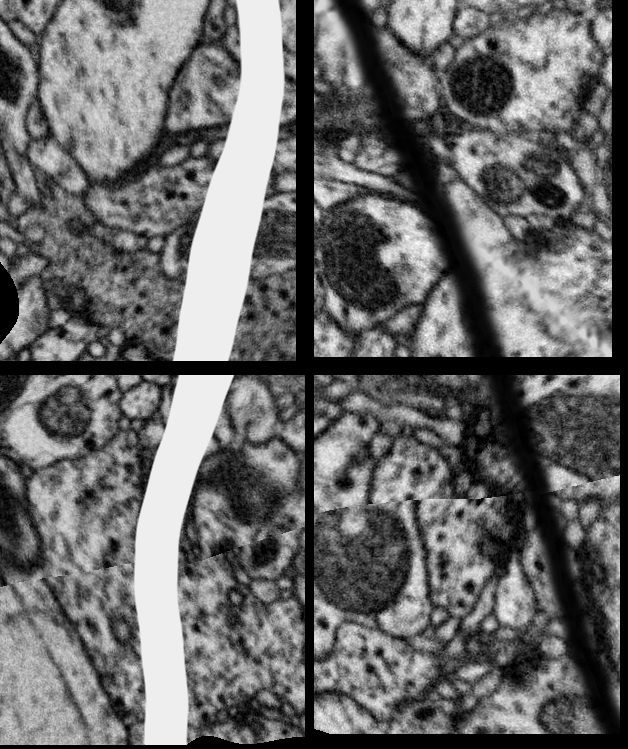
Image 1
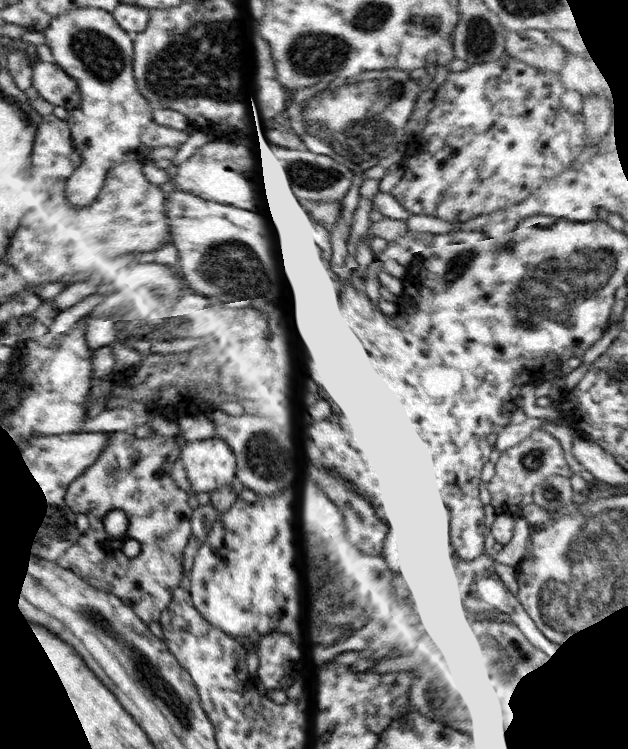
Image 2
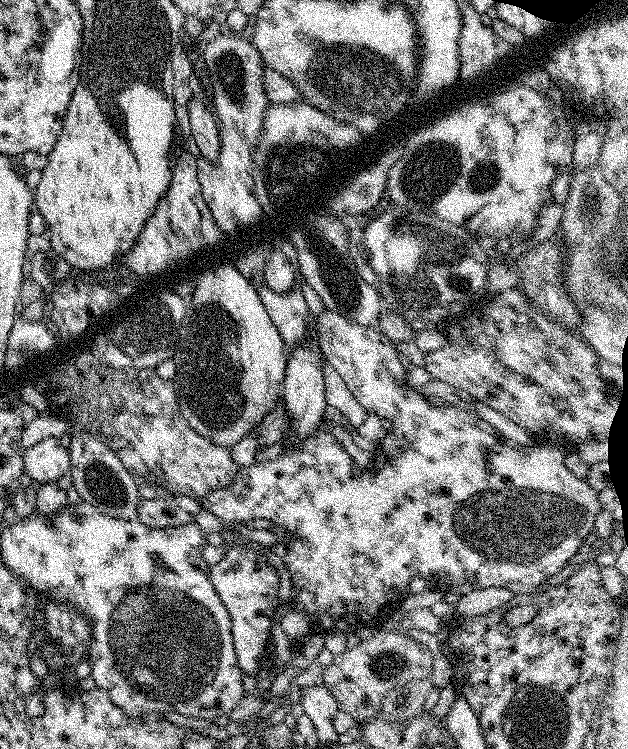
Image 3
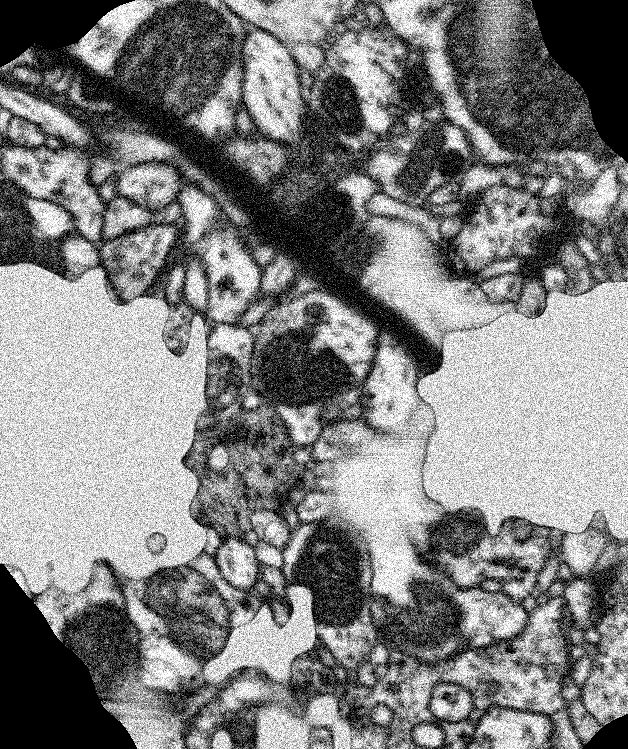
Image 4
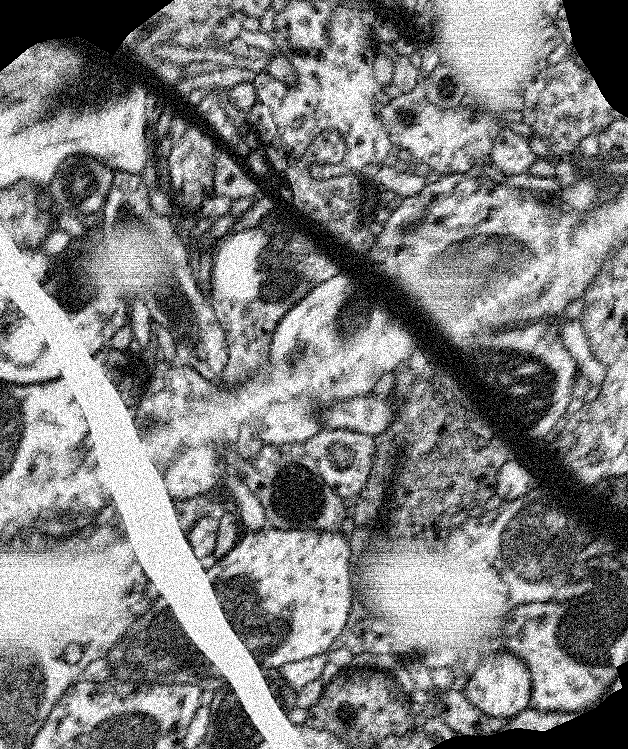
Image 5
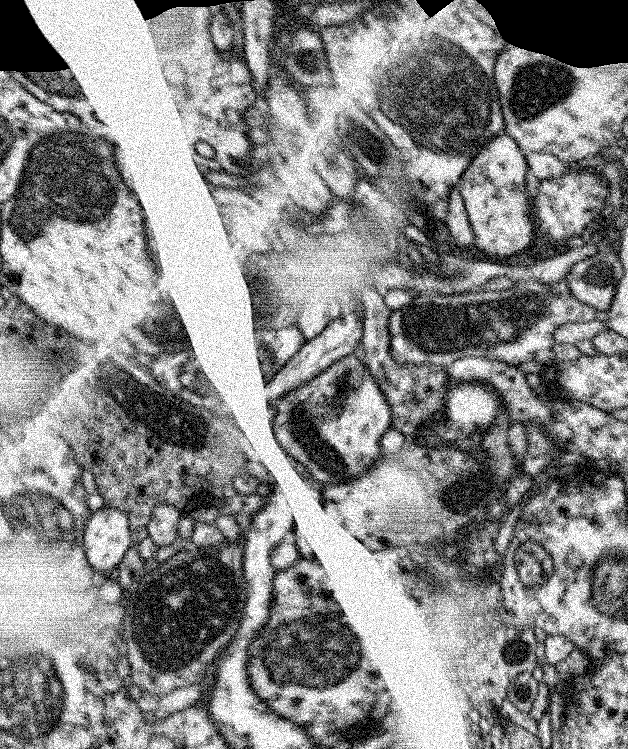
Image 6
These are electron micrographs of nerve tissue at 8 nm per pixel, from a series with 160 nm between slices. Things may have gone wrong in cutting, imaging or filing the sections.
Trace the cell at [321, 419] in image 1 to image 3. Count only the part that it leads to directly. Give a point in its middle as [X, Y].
[163, 513]

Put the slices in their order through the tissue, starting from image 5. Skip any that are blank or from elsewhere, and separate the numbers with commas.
5, 6, 4, 1, 3, 2

